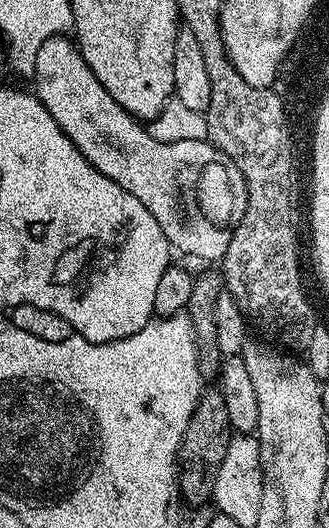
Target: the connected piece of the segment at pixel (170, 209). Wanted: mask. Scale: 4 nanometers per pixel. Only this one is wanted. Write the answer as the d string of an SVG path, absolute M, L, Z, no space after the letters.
M68 35L52 36L43 42L37 51L33 75L31 77L35 95L41 105L59 122L63 134L71 138L71 142L111 182L123 186L151 214L155 214L155 222L163 226L163 234L168 238L170 245L189 256L201 260L220 261L224 257L227 246L230 245L231 234L246 213L247 194L246 180L242 178L239 166L235 166L227 154L223 154L213 144L204 140L191 142L159 142L148 130L148 127L137 117L123 110L111 94L107 94L105 87L95 78L91 66L81 57L81 49Z

